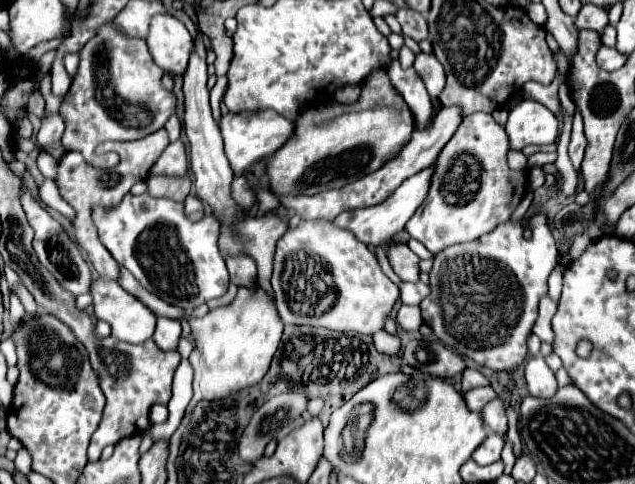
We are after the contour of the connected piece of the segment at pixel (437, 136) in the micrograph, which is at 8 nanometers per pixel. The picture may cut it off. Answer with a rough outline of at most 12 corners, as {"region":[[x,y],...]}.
{"region":[[443,107],[399,157],[343,189],[275,195],[301,219],[371,207],[427,169],[463,115]]}

